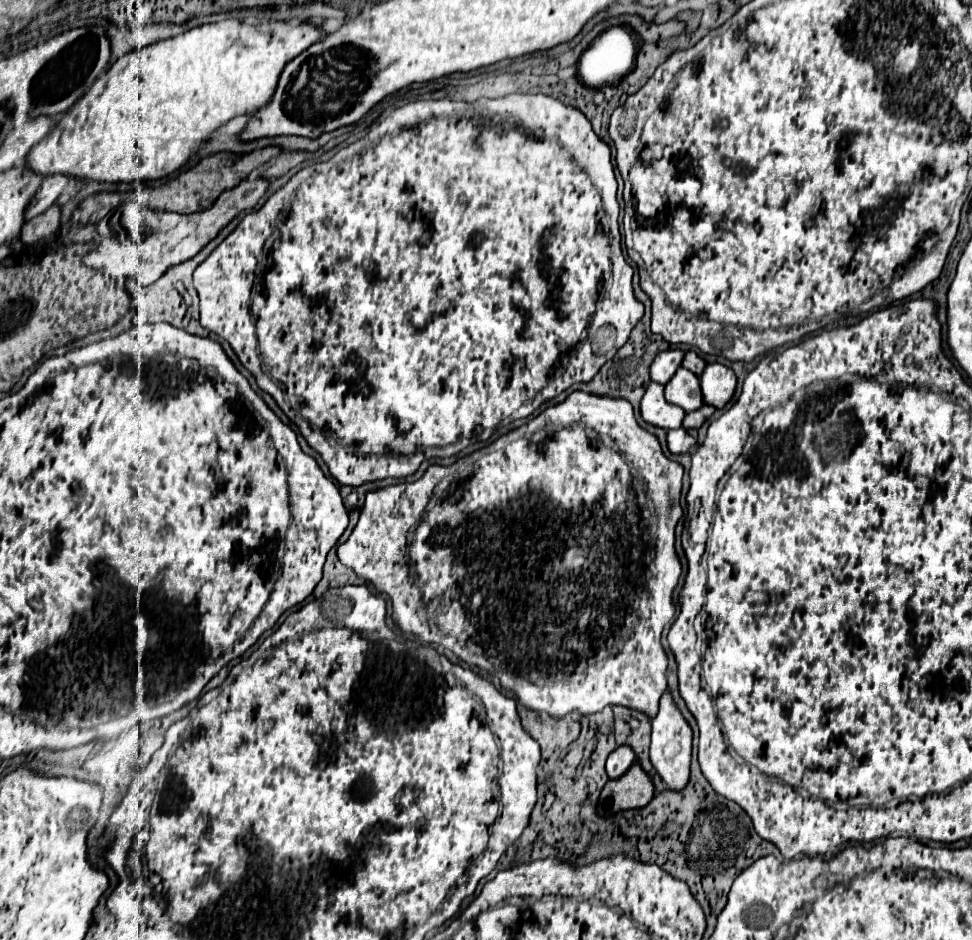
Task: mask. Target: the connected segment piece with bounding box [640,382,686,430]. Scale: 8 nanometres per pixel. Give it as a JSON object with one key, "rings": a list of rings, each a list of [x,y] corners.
{"rings":[[[652,382],[642,398],[640,404],[642,410],[642,418],[654,426],[662,426],[662,428],[680,428],[682,420],[686,416],[686,412],[682,408],[676,408],[674,404],[668,404],[664,400],[664,386]]]}

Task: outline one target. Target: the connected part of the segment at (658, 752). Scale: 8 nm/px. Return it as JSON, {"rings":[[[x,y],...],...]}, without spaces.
{"rings":[[[670,688],[664,690],[664,696],[660,698],[658,714],[652,718],[652,744],[650,744],[650,760],[656,768],[656,772],[662,776],[662,780],[672,790],[682,790],[688,782],[690,774],[690,750],[692,750],[692,728],[678,710]]]}

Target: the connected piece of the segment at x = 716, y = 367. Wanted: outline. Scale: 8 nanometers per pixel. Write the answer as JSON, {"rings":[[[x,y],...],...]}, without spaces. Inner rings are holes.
{"rings":[[[714,362],[714,364],[708,364],[706,370],[700,374],[700,386],[702,386],[704,402],[716,408],[722,408],[734,396],[736,374],[732,368],[720,362]]]}

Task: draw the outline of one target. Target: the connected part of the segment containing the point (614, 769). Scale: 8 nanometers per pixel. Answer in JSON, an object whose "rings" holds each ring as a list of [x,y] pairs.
{"rings":[[[628,744],[618,746],[608,756],[608,762],[606,762],[606,774],[608,774],[608,778],[620,778],[630,768],[630,764],[634,762],[634,758],[636,758],[634,750]]]}

